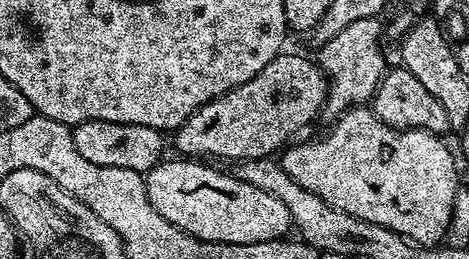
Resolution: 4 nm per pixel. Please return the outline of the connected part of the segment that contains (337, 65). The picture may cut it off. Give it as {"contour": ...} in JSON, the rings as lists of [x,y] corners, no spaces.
{"contour":[[[377,18],[357,19],[356,22],[350,23],[350,27],[346,27],[342,31],[338,31],[338,35],[334,35],[334,39],[330,39],[326,44],[319,46],[318,64],[320,70],[323,71],[328,79],[328,98],[324,101],[324,109],[332,112],[332,115],[339,115],[346,109],[353,107],[364,107],[371,102],[376,96],[376,87],[380,84],[386,72],[386,64],[384,65],[384,53],[380,50],[380,33],[382,37],[382,25]]]}

